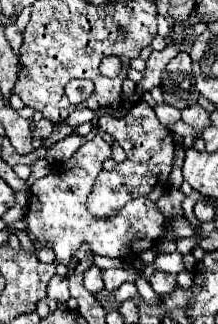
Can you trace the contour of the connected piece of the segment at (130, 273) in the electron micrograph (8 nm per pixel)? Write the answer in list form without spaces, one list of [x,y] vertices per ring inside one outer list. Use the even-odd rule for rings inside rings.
[[[111,268],[111,270],[101,270],[103,280],[105,280],[105,288],[107,290],[117,290],[121,284],[125,282],[135,282],[137,278],[137,270],[135,268]]]

